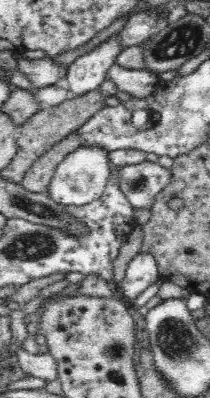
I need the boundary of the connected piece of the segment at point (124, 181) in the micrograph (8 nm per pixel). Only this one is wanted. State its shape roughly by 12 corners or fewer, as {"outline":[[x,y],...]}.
{"outline":[[148,160],[120,166],[134,209],[149,209],[169,170]]}

